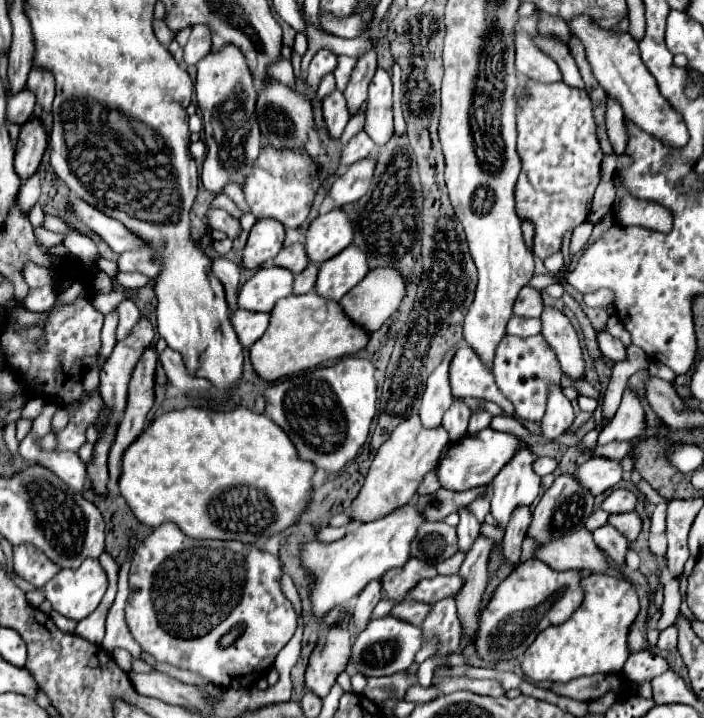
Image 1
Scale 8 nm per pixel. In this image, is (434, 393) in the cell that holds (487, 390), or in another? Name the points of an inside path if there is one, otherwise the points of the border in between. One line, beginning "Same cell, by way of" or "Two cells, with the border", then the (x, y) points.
Two cells, with the border (454, 396), (450, 382), (450, 366), (452, 360), (454, 360), (454, 356), (457, 352), (458, 346)

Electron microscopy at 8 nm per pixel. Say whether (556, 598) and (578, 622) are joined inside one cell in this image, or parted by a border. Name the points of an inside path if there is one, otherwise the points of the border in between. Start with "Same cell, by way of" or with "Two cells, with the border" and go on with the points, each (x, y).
Two cells, with the border (520, 659), (541, 631), (548, 629), (550, 626), (564, 623), (579, 608), (584, 597), (583, 588), (580, 584), (582, 578)

